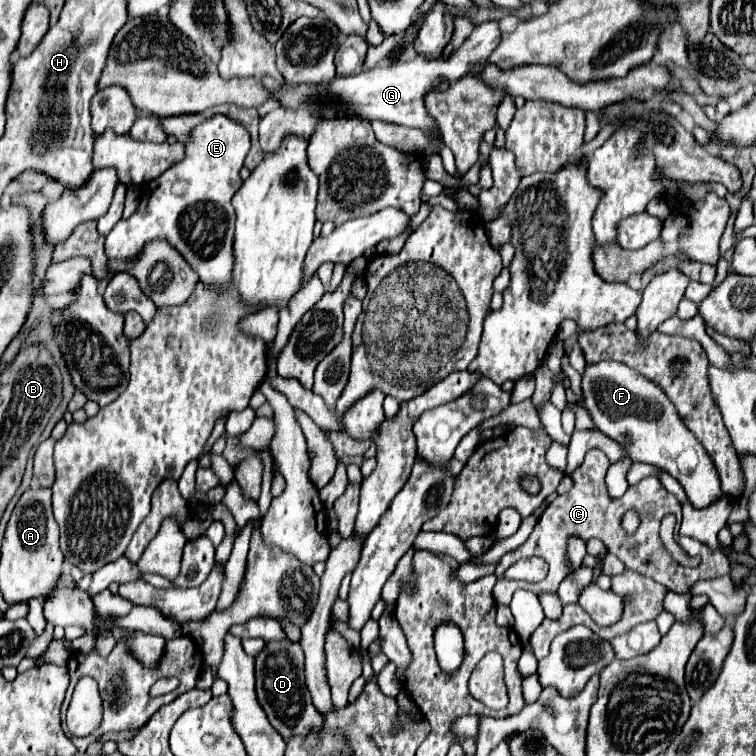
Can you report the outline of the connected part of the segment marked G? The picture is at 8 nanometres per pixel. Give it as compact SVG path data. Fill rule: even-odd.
M485 22L481 26L475 26L471 36L449 58L431 58L429 60L429 58L417 56L417 54L411 56L411 52L409 52L409 56L405 56L405 60L401 60L397 64L381 62L377 68L373 68L369 72L361 72L357 76L349 76L349 78L335 78L329 84L329 88L333 88L333 94L337 94L341 108L357 108L357 112L361 112L361 116L365 116L365 120L383 120L383 122L391 122L391 124L399 124L399 126L407 126L407 128L419 128L435 142L441 138L441 132L425 108L425 96L429 92L437 90L437 86L441 82L451 84L455 80L463 78L465 74L469 74L477 64L485 62L491 56L491 52L497 48L499 40L501 40L499 24Z

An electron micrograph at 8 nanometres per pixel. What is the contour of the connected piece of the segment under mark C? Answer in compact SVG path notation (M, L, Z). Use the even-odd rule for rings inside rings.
M599 448L587 450L583 464L571 472L573 490L557 496L545 508L545 512L539 518L539 522L535 524L535 530L531 532L529 540L523 546L519 546L515 552L505 554L501 558L497 570L503 570L503 574L505 574L505 570L511 564L515 564L517 560L539 556L549 564L549 574L543 582L533 584L531 590L535 594L557 592L563 578L567 578L567 574L571 572L571 564L565 554L565 542L571 536L578 536L585 542L595 536L601 536L601 542L607 546L607 550L611 554L615 554L629 570L635 570L643 576L653 578L655 582L663 584L671 592L689 592L689 588L701 578L717 578L717 576L725 576L731 572L729 558L725 554L709 550L707 546L701 548L701 554L699 554L701 566L699 568L679 566L673 560L673 556L665 550L663 542L659 540L659 524L661 524L663 516L667 516L667 514L675 514L677 524L679 524L681 522L681 502L673 494L669 494L655 476L647 476L639 484L629 486L629 490L625 492L625 496L621 500L609 500L609 496L605 494L605 484L603 484L607 468L609 468L609 460L603 454L603 450L599 450ZM631 508L639 514L639 528L633 534L625 534L625 530L621 528L621 522L623 522L623 514Z

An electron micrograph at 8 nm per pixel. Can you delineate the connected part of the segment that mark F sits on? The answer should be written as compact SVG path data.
M597 362L585 368L581 390L583 408L589 412L595 426L623 446L633 462L651 464L673 476L683 486L695 510L709 508L723 498L721 480L713 460L679 420L677 410L657 384L621 362Z

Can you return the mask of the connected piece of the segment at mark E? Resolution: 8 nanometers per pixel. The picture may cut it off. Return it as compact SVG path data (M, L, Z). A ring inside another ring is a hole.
M215 116L203 124L199 124L191 132L191 140L185 144L185 160L181 164L175 164L169 168L159 180L149 182L141 192L141 202L137 206L137 216L133 214L129 220L117 222L117 226L107 234L105 238L105 254L109 260L121 258L121 260L133 260L145 242L153 238L165 238L173 248L185 256L185 260L191 264L191 268L199 274L199 280L211 286L219 286L231 280L233 270L233 234L235 234L235 210L231 206L233 194L241 188L239 170L243 166L243 160L249 152L251 140L243 124L237 124L225 116Z

